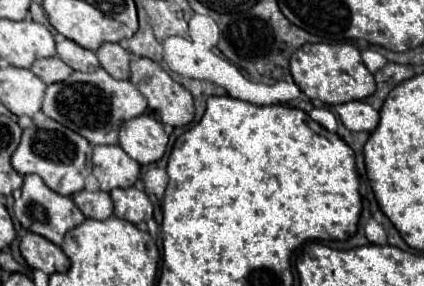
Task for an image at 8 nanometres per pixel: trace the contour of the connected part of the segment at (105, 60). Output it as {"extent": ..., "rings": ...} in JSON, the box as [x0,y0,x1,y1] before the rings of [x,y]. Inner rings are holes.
{"extent":[96,42,130,80],"rings":[[[104,42],[96,52],[102,68],[116,80],[128,80],[130,76],[130,52],[124,50],[120,44]]]}

